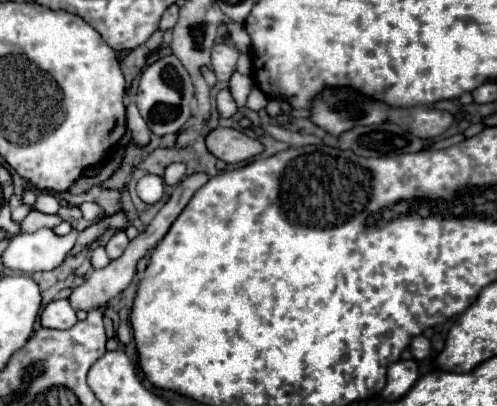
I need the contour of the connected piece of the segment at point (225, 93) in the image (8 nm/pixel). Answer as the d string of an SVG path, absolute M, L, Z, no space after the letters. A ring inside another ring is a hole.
M229 88L219 90L219 94L217 94L217 110L219 110L221 118L231 118L237 112L237 104L235 104Z

